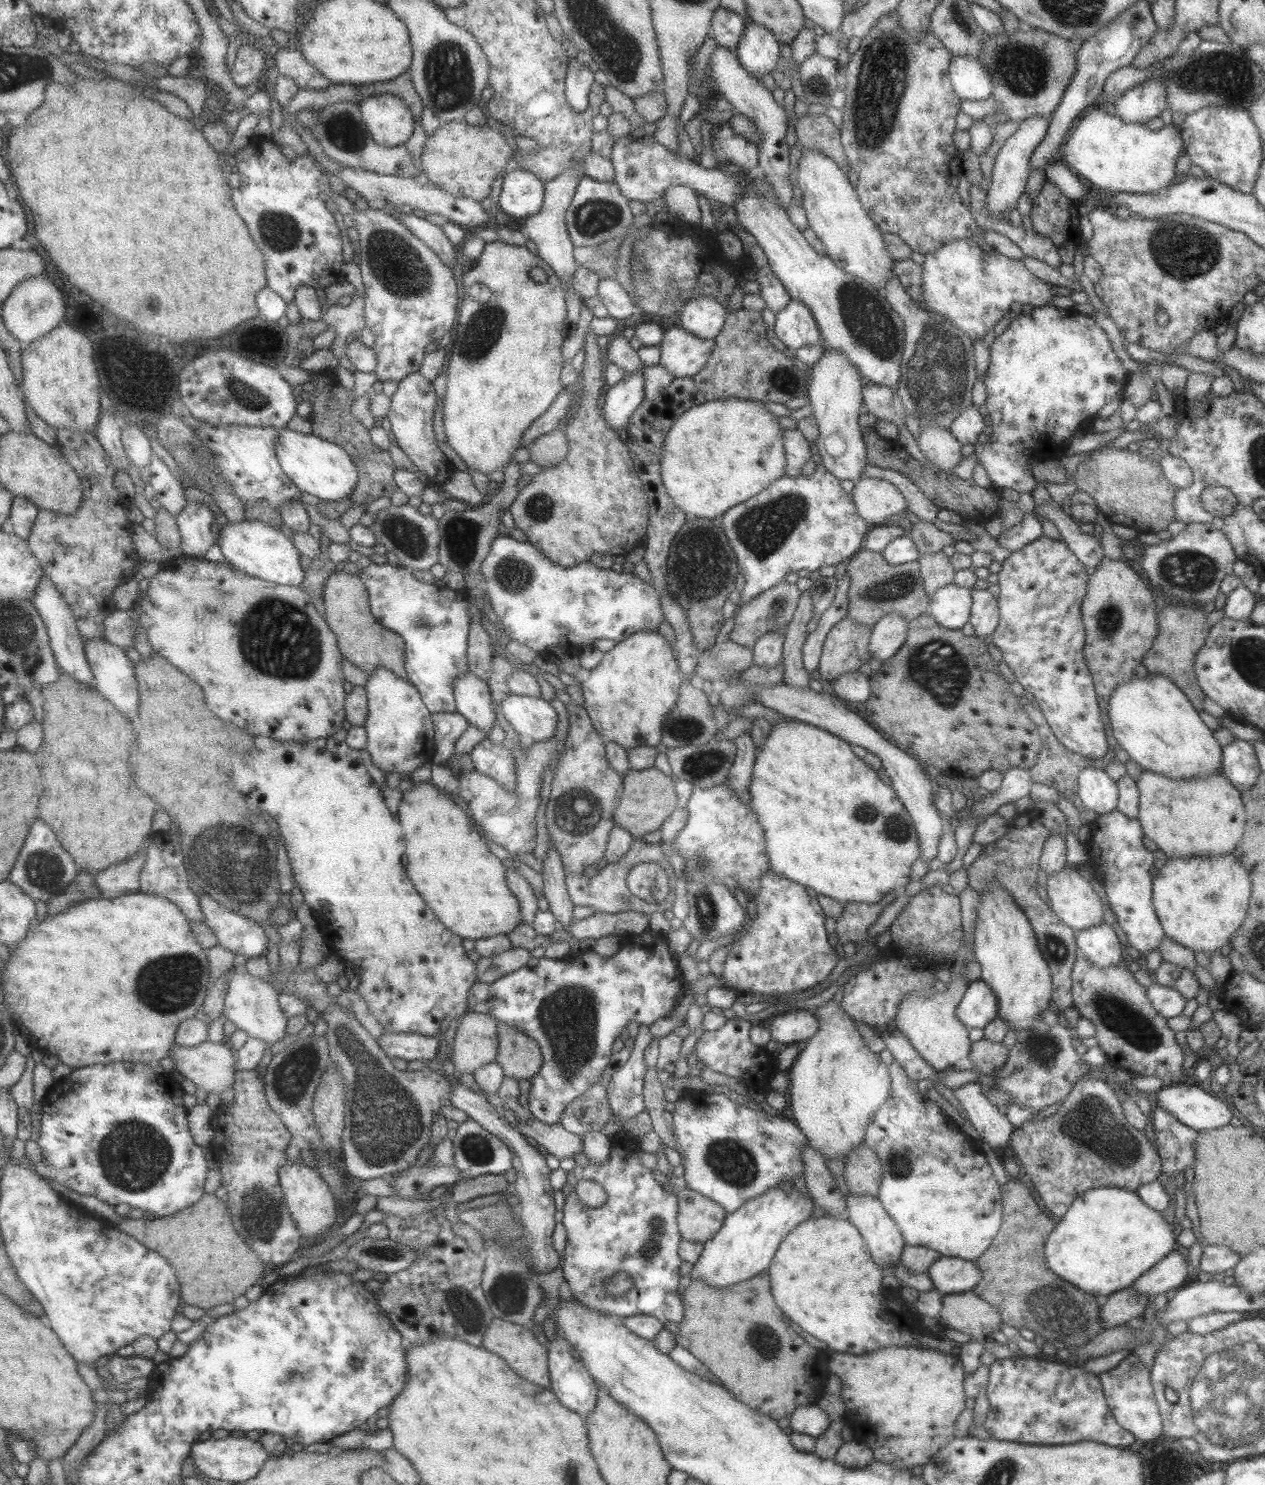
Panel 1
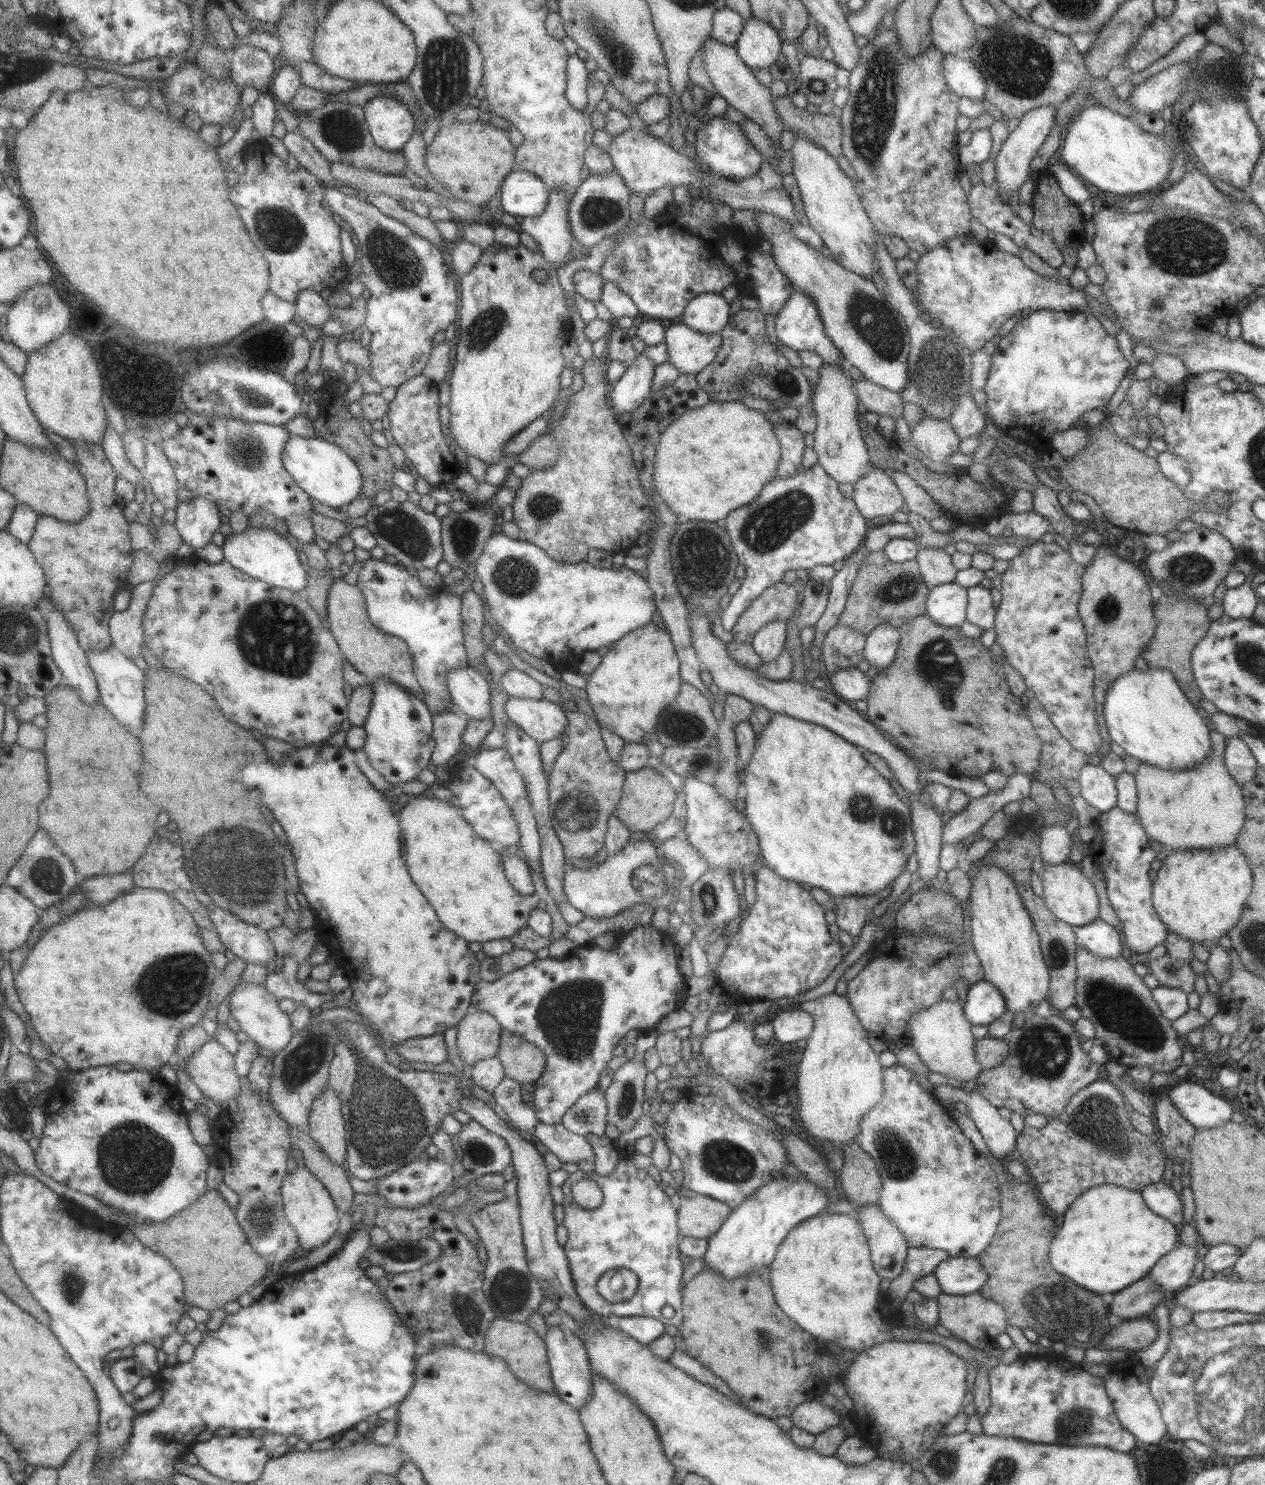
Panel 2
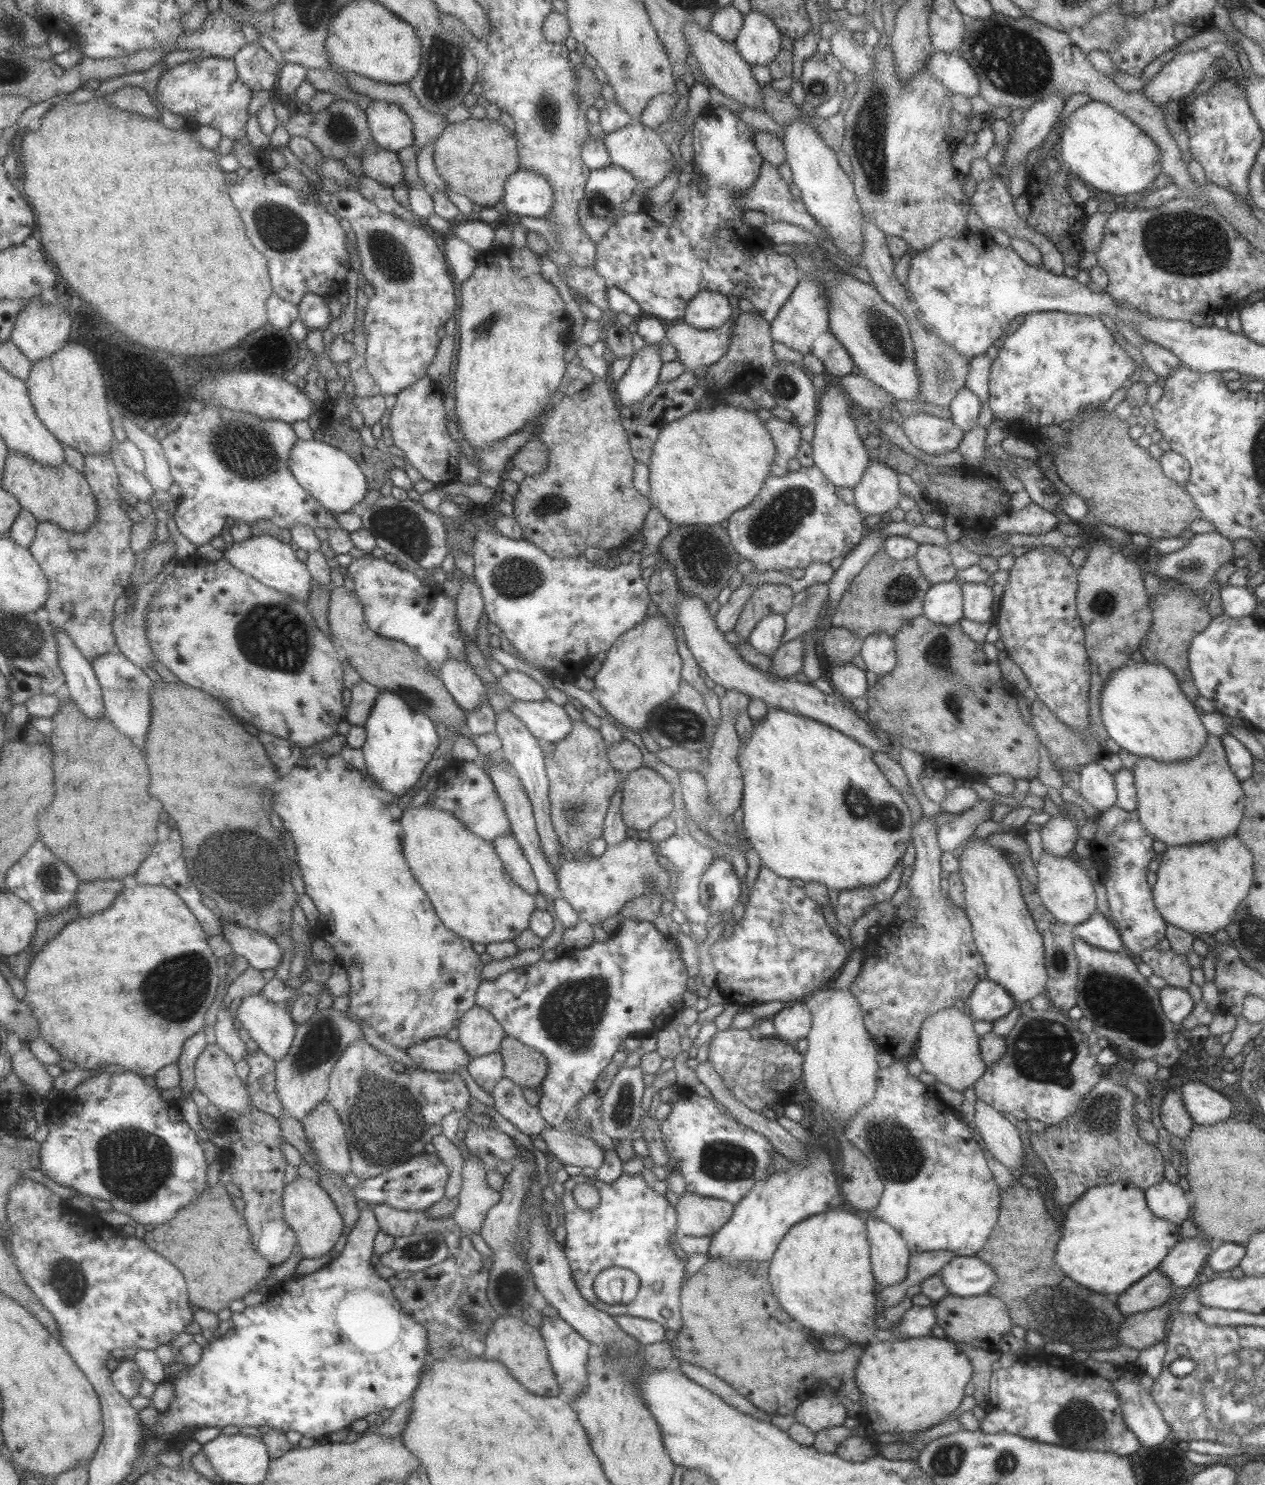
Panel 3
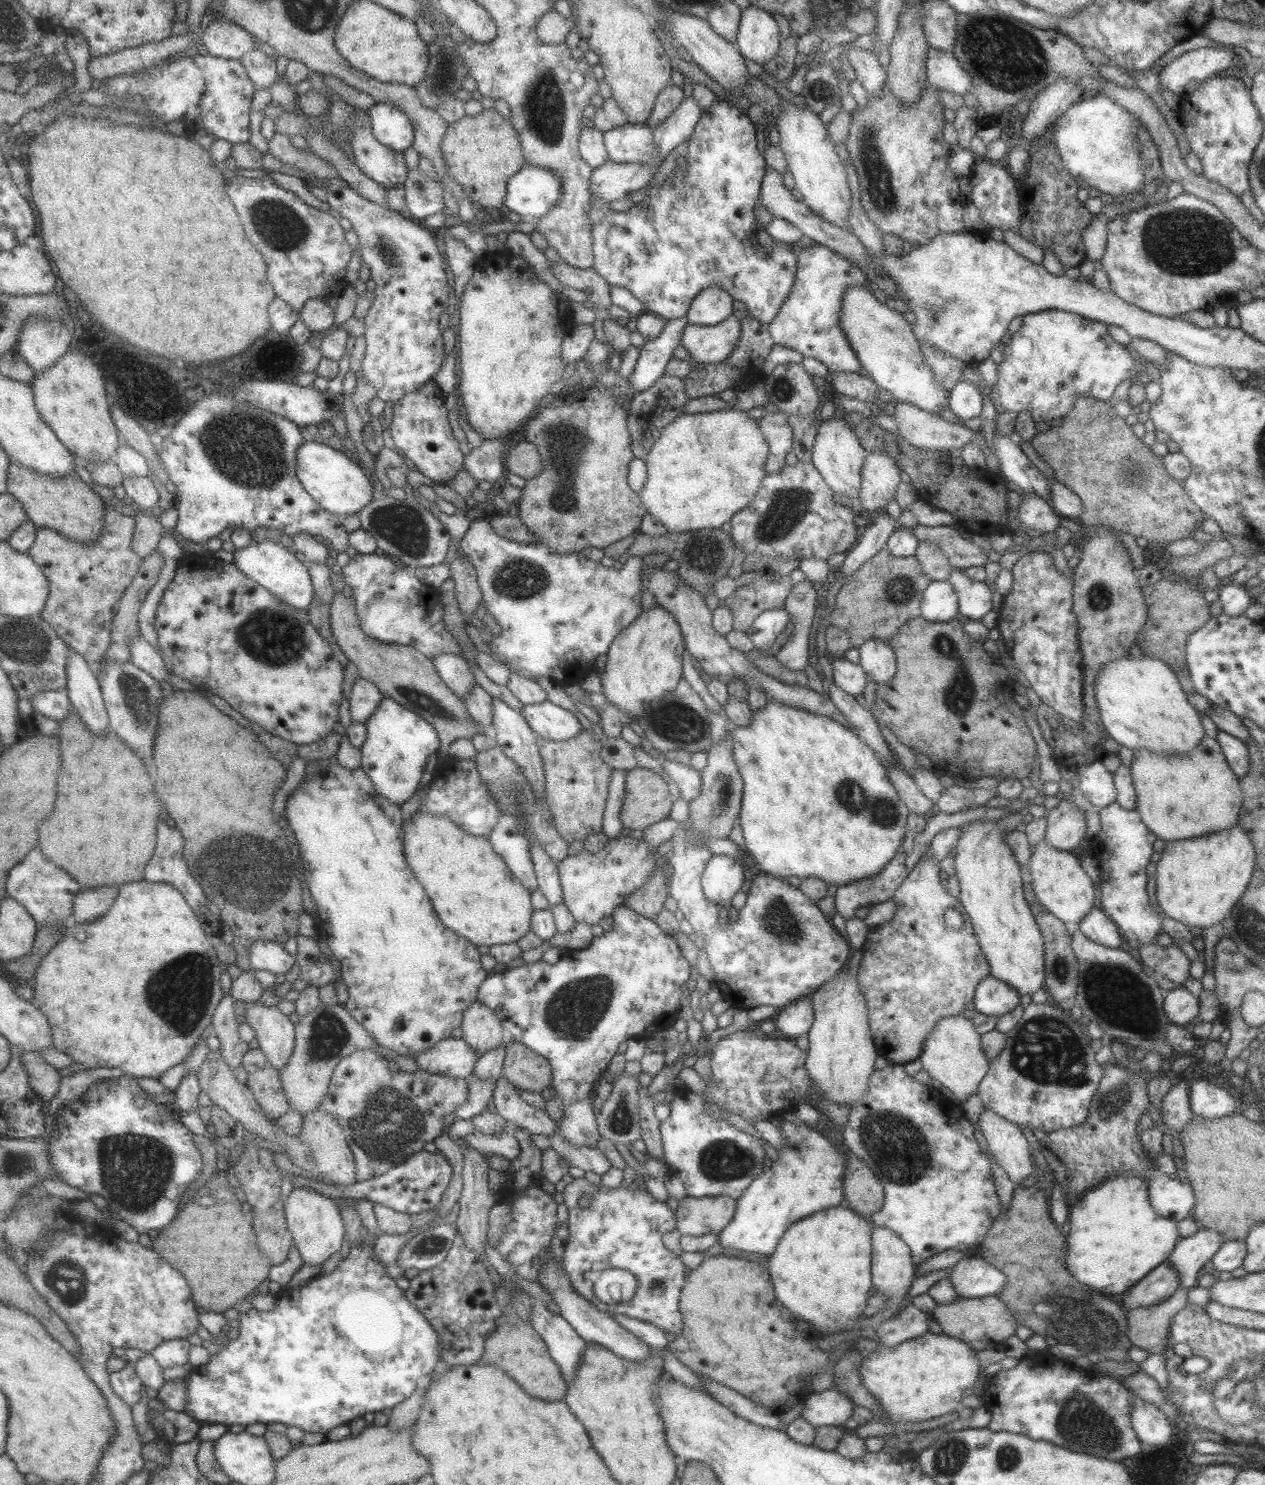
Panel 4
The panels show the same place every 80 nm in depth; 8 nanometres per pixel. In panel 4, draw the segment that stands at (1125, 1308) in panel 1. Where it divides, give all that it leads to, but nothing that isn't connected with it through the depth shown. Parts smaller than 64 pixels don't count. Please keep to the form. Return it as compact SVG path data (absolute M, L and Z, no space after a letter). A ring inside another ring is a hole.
M1169 1262L1162 1263L1129 1287L1121 1296L1121 1304L1126 1310L1153 1306L1169 1298L1177 1288L1179 1288L1179 1275L1173 1271Z

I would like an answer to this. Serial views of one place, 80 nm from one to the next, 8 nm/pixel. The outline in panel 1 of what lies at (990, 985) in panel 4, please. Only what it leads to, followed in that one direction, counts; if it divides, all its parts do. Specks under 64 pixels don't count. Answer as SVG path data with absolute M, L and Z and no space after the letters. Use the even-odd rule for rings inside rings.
M981 979L967 983L955 1009L956 1017L967 1029L983 1028L996 1017L997 999Z

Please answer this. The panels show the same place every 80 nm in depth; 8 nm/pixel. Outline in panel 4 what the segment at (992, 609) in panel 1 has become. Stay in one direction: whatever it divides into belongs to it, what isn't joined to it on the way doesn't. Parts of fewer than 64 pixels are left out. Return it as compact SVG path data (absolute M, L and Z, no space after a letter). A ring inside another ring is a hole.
M953 568L948 581L957 593L958 616L962 619L981 620L991 610L991 590L984 581L967 578L964 569Z

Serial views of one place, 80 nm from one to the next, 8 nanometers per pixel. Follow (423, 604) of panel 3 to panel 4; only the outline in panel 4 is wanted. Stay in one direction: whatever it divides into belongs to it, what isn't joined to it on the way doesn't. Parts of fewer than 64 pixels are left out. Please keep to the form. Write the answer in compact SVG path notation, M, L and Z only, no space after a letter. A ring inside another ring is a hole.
M356 553L349 557L341 576L344 584L351 587L360 627L367 636L387 644L412 647L429 660L441 652L460 655L457 641L444 623L438 589L419 581L411 569L389 556Z

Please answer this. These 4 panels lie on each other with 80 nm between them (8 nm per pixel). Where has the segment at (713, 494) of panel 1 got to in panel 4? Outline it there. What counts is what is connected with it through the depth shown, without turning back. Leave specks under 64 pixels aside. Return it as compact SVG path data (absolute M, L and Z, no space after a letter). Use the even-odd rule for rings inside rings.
M725 409L702 413L683 413L666 424L644 459L647 478L638 492L650 514L669 532L719 529L755 496L763 477L769 445L759 425L746 411Z

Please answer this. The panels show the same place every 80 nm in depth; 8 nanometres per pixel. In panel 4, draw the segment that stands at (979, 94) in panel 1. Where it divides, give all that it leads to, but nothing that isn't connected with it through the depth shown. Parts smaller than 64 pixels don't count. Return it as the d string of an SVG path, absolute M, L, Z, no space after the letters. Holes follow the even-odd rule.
M929 47L925 68L926 82L939 90L956 95L970 92L971 77L951 51L945 52Z

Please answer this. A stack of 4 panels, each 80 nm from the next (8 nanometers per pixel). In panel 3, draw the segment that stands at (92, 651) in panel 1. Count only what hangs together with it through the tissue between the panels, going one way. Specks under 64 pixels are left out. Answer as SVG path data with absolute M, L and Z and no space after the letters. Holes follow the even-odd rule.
M113 650L111 653L99 657L92 664L104 692L107 718L123 734L127 734L131 738L145 736L149 732L151 714L153 714L152 693L155 692L153 680L143 672L143 668L136 666L118 650Z

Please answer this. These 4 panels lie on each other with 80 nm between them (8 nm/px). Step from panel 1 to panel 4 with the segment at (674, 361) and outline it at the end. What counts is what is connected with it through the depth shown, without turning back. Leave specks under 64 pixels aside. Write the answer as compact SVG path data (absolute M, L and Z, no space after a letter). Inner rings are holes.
M730 315L713 326L685 325L680 330L678 344L686 350L689 361L717 363L729 356L737 344L739 333L740 323Z

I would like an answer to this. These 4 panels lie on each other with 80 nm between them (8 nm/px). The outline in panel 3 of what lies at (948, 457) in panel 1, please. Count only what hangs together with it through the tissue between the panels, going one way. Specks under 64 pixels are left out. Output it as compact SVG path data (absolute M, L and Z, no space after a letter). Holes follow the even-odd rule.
M922 412L902 418L901 425L909 442L927 455L940 455L956 450L965 434L950 419Z

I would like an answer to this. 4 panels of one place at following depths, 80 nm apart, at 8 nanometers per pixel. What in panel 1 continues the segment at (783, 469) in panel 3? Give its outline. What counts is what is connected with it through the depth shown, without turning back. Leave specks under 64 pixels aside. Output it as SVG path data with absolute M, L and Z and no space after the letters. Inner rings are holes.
M797 428L785 429L782 439L786 461L784 475L790 477L799 476L803 464L808 460L811 461L809 443Z

